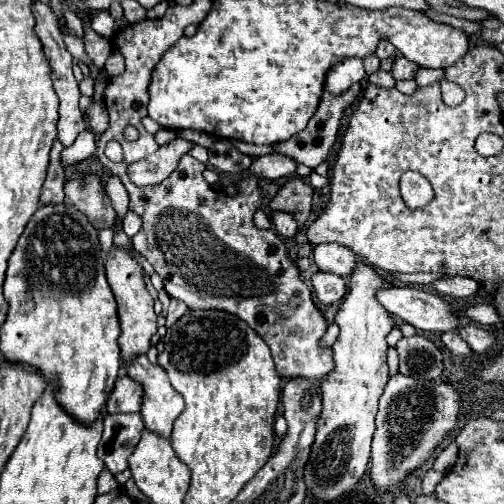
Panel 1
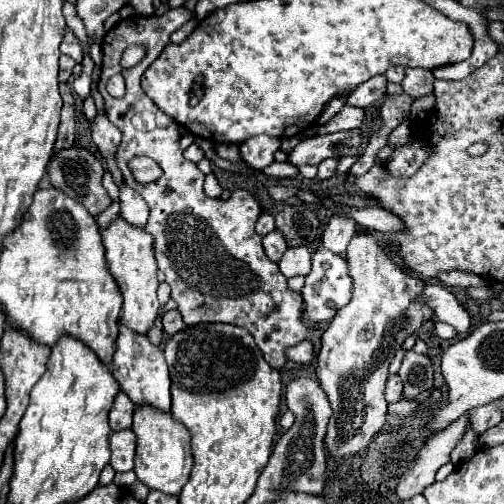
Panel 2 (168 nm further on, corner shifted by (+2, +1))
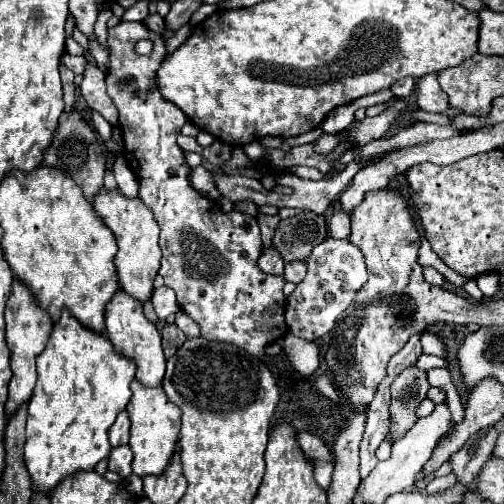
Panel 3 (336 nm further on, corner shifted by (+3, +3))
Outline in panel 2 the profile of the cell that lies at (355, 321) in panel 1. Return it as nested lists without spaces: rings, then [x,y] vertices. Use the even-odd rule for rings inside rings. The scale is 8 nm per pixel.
[[[356,233],[348,243],[346,259],[350,263],[350,277],[354,279],[354,295],[338,309],[324,331],[316,367],[318,381],[334,411],[324,437],[326,451],[334,461],[358,455],[382,429],[386,421],[384,387],[388,367],[396,351],[402,349],[404,339],[434,317],[434,311],[418,301],[426,283],[394,263],[384,243],[374,235]]]

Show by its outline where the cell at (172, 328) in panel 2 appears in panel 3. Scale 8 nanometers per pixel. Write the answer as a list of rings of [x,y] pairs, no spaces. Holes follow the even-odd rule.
[[[165,323],[163,329],[161,329],[161,337],[163,337],[163,351],[165,351],[165,357],[169,359],[181,345],[183,341],[187,339],[185,333],[177,327],[177,323]]]

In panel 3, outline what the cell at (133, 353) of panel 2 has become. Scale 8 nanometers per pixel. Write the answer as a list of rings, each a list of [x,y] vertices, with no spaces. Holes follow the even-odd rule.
[[[119,289],[107,303],[105,323],[107,323],[105,329],[107,339],[113,343],[115,351],[135,363],[137,367],[135,379],[147,387],[161,387],[161,381],[165,377],[165,355],[161,349],[161,335],[157,327],[145,319],[143,305]]]

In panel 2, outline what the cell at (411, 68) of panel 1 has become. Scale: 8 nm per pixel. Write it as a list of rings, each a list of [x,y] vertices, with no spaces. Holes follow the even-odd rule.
[[[406,69],[406,77],[402,81],[402,89],[412,99],[420,99],[424,95],[434,93],[434,75],[432,71],[418,71],[418,69]]]

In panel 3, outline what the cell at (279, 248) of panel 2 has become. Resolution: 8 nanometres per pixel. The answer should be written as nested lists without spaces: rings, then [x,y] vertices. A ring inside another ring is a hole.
[[[273,247],[265,249],[265,251],[261,253],[261,257],[259,257],[259,267],[261,267],[261,271],[265,271],[265,273],[281,275],[281,273],[283,273],[283,265],[285,265],[285,261],[281,261],[277,249],[273,249]]]

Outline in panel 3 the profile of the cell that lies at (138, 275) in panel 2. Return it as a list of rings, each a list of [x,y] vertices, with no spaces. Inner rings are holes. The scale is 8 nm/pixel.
[[[101,189],[93,201],[93,207],[117,239],[119,251],[115,255],[115,267],[117,267],[121,289],[145,305],[151,299],[153,279],[157,277],[159,261],[161,261],[159,227],[153,219],[153,213],[145,207],[145,203],[141,199],[127,199],[119,193],[119,189],[115,189],[115,191]]]

